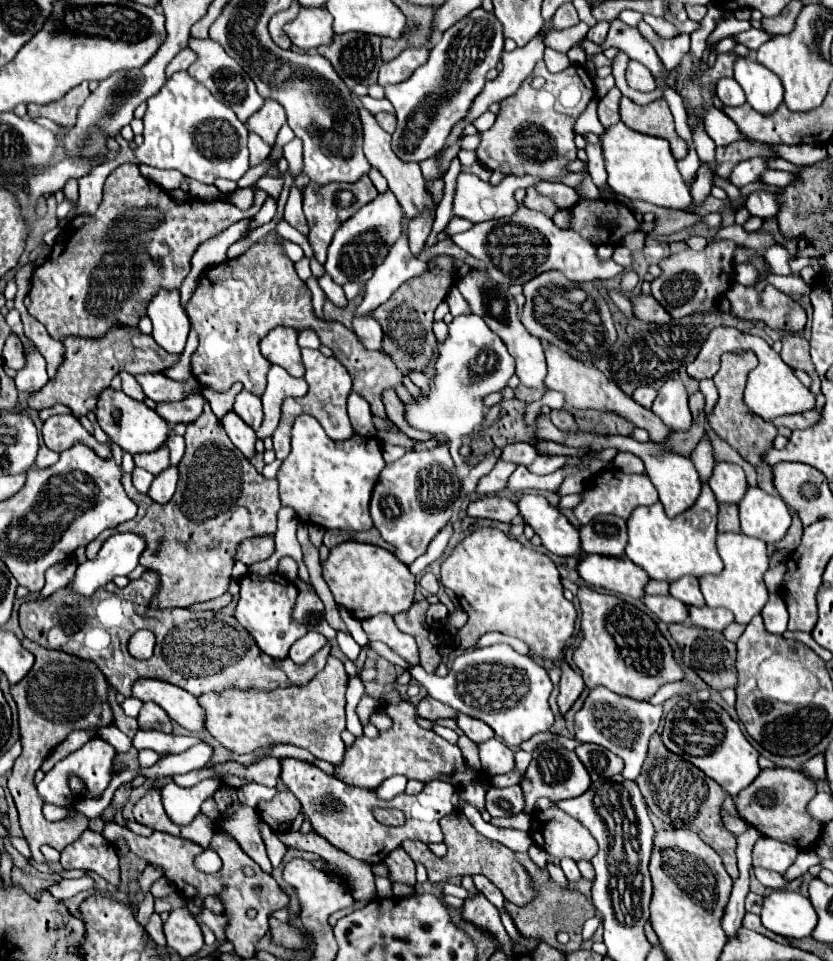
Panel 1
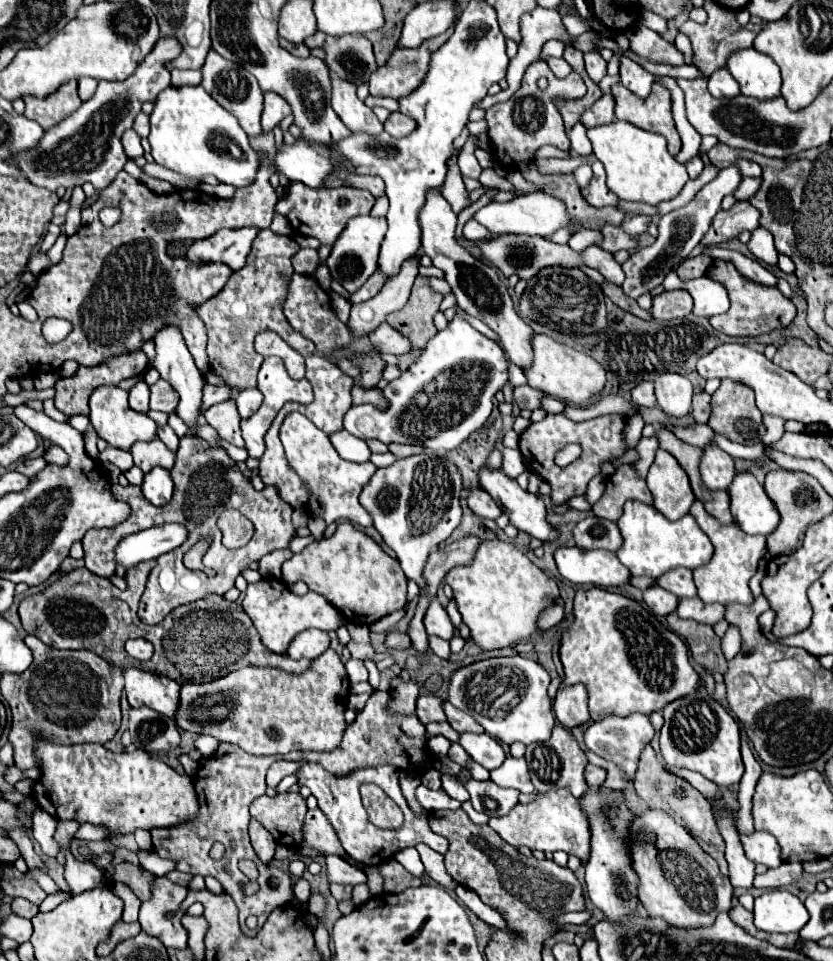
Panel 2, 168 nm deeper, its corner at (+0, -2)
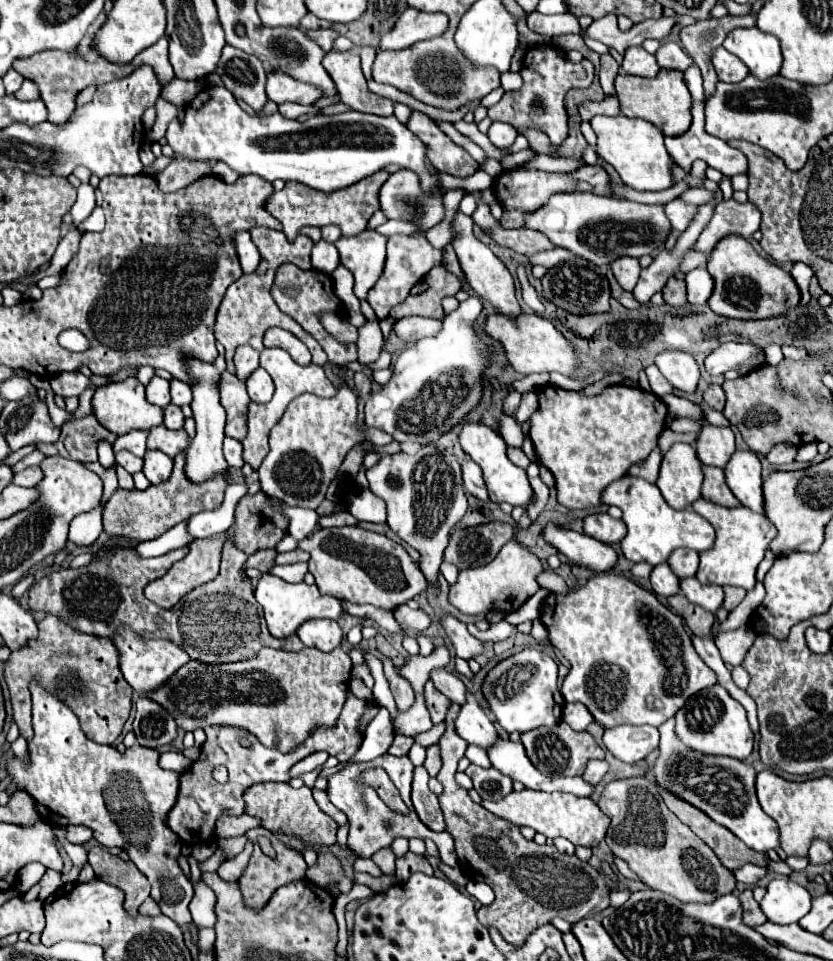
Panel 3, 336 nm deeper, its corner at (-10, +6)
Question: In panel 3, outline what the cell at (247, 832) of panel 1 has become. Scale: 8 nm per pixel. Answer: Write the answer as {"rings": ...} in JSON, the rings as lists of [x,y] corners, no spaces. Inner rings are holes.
{"rings":[[[221,816],[218,818],[218,838],[231,838],[243,835],[248,828],[262,828],[262,822],[254,816]]]}

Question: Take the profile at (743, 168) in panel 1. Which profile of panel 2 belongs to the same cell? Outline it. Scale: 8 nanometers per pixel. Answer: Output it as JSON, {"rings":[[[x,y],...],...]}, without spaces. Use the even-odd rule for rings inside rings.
{"rings":[[[728,166],[728,168],[720,170],[718,176],[712,182],[708,182],[696,194],[696,198],[692,198],[692,202],[688,202],[686,206],[682,206],[678,210],[672,210],[670,214],[664,214],[660,218],[660,236],[656,238],[656,242],[650,248],[636,250],[630,256],[630,260],[622,264],[624,274],[626,274],[626,280],[622,284],[624,294],[630,296],[630,298],[638,298],[638,296],[654,290],[656,286],[660,286],[662,280],[664,280],[664,276],[672,268],[676,268],[682,260],[686,260],[690,256],[690,252],[698,246],[698,242],[702,240],[702,236],[708,232],[714,214],[720,210],[722,198],[728,196],[728,194],[734,194],[734,190],[740,184],[740,180],[742,180],[742,176],[740,176],[738,168],[736,166]]]}

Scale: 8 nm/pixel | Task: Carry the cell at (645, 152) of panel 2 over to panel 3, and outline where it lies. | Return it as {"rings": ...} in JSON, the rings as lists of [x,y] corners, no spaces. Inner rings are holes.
{"rings":[[[624,114],[618,116],[594,116],[590,120],[598,144],[596,152],[616,168],[622,182],[634,190],[668,190],[674,186],[672,166],[674,160],[664,146],[664,134],[660,128],[642,118],[628,118]]]}

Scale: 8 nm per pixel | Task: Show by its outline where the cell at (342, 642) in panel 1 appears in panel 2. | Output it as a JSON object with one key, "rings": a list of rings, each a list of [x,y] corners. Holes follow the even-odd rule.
{"rings":[[[350,658],[350,660],[346,662],[346,672],[348,672],[348,680],[350,680],[352,684],[356,684],[356,682],[366,682],[366,680],[368,680],[368,670],[366,670],[366,666],[364,666],[362,660]]]}

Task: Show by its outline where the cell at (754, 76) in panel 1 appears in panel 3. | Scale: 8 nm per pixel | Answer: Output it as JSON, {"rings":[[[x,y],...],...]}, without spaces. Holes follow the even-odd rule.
{"rings":[[[736,28],[726,40],[724,48],[738,56],[760,80],[768,80],[780,74],[782,68],[782,52],[780,42],[758,28]]]}

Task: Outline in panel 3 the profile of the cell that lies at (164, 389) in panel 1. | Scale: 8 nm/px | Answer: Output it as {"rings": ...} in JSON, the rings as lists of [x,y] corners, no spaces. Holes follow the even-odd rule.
{"rings":[[[172,378],[170,380],[170,396],[172,396],[172,404],[176,404],[176,406],[190,404],[190,386],[182,380]]]}

